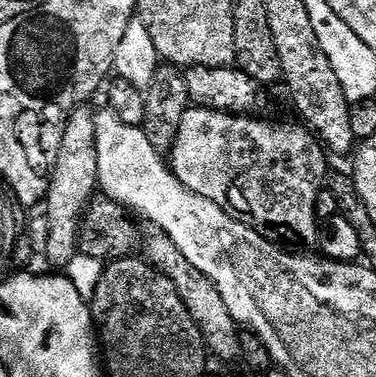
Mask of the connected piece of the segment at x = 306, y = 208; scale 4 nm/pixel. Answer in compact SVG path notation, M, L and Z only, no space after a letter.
M195 107L185 109L184 118L178 127L178 135L172 144L172 152L170 154L172 174L190 191L194 191L198 195L210 199L210 203L218 203L218 207L222 207L222 211L226 211L226 215L230 215L235 221L241 221L243 225L248 225L254 232L262 235L266 240L271 241L272 244L287 247L292 251L315 250L318 245L318 220L316 217L315 203L316 197L322 188L322 182L320 180L323 179L324 172L328 169L328 161L324 158L324 155L326 156L325 146L303 124L283 125L280 121L260 120L264 119L256 115L239 117L236 113L219 113L218 111L197 109Z

